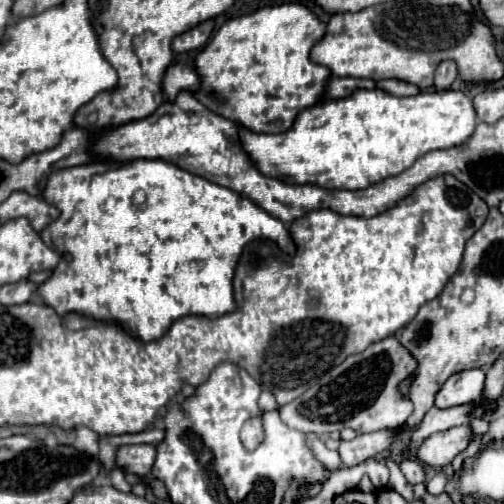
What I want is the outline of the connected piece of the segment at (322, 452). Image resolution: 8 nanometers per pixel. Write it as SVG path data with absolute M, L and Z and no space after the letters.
M309 434L309 444L311 444L311 448L315 450L317 458L319 458L329 470L339 470L339 468L345 466L345 464L341 462L341 456L339 456L337 452L329 450L329 448L323 444L323 440L319 440L319 436Z

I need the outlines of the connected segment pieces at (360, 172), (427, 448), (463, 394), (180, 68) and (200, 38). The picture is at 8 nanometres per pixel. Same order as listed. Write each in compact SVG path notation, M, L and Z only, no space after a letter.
M379 88L357 90L349 98L325 100L317 106L303 110L293 126L281 134L255 134L241 128L241 144L253 158L255 166L271 178L295 184L315 184L327 190L363 190L387 176L397 176L407 170L417 158L431 150L461 146L477 126L477 112L473 110L473 100L463 92L455 90L435 90L419 92L417 96L391 96Z
M469 424L455 426L453 430L443 430L431 434L417 450L417 458L433 468L447 468L451 460L463 452L473 440L473 430Z
M481 368L463 370L459 374L453 374L443 388L439 390L435 398L437 408L451 408L459 404L469 404L481 398L485 388L485 372Z
M175 64L167 70L165 80L163 80L163 90L169 100L173 100L179 90L197 90L199 88L199 76L195 74L195 68L189 64Z
M213 20L201 22L199 26L195 26L193 30L187 30L185 34L173 38L173 52L189 52L189 50L199 50L207 44L207 40L211 38L213 32Z

